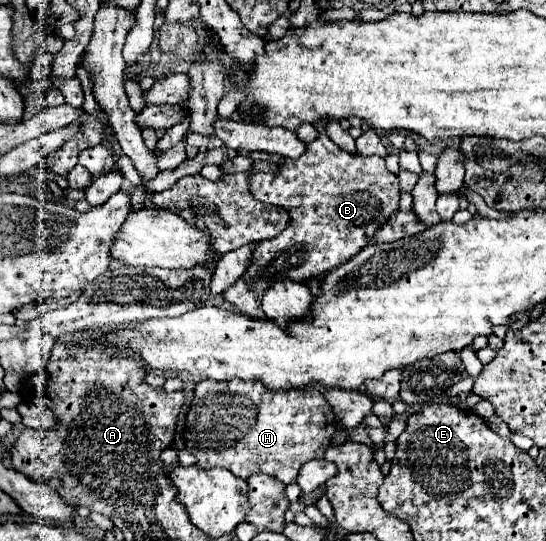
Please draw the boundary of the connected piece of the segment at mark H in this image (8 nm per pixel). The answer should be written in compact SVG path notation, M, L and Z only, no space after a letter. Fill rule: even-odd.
M214 380L198 382L184 422L186 450L196 456L198 468L204 470L226 468L242 480L248 480L252 474L262 472L274 476L282 484L294 482L298 470L308 460L324 458L324 452L330 446L334 432L336 432L336 416L322 392L318 390L274 392L264 388L264 384L260 382L242 382L242 380L230 380L230 384L216 384Z

